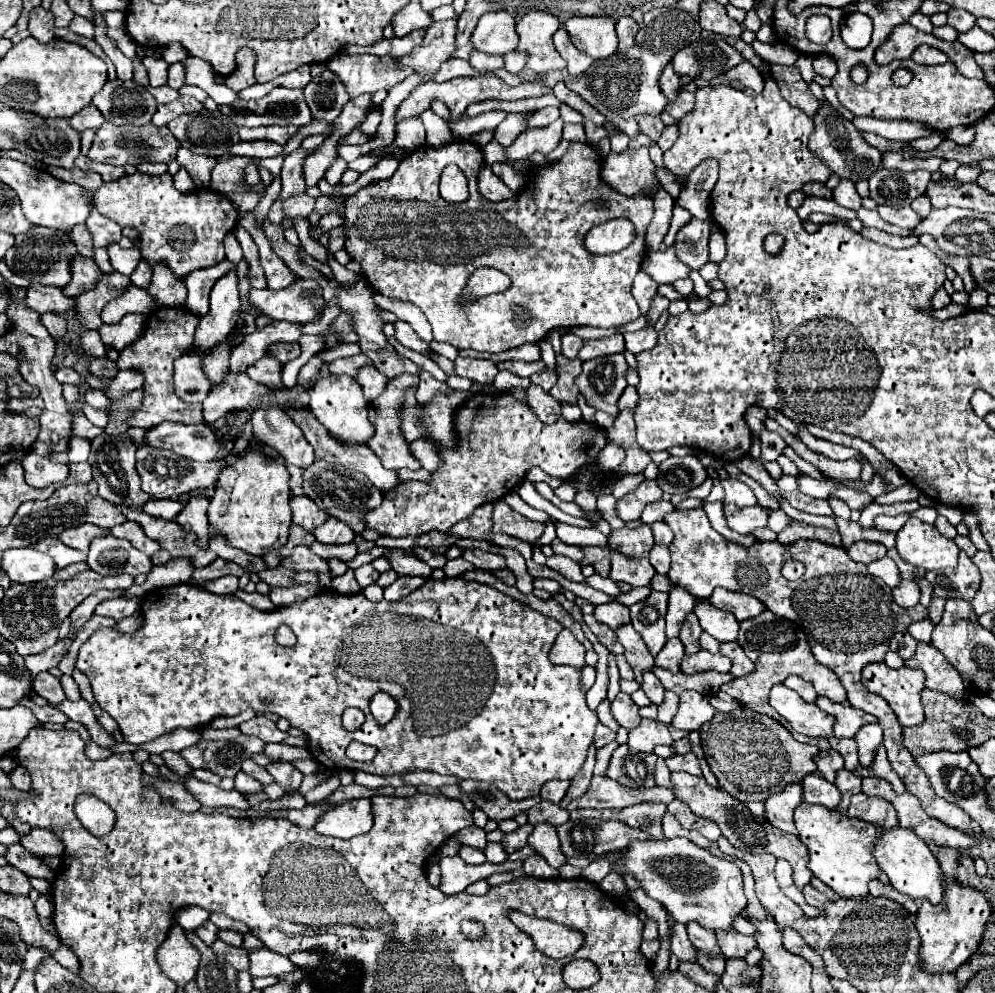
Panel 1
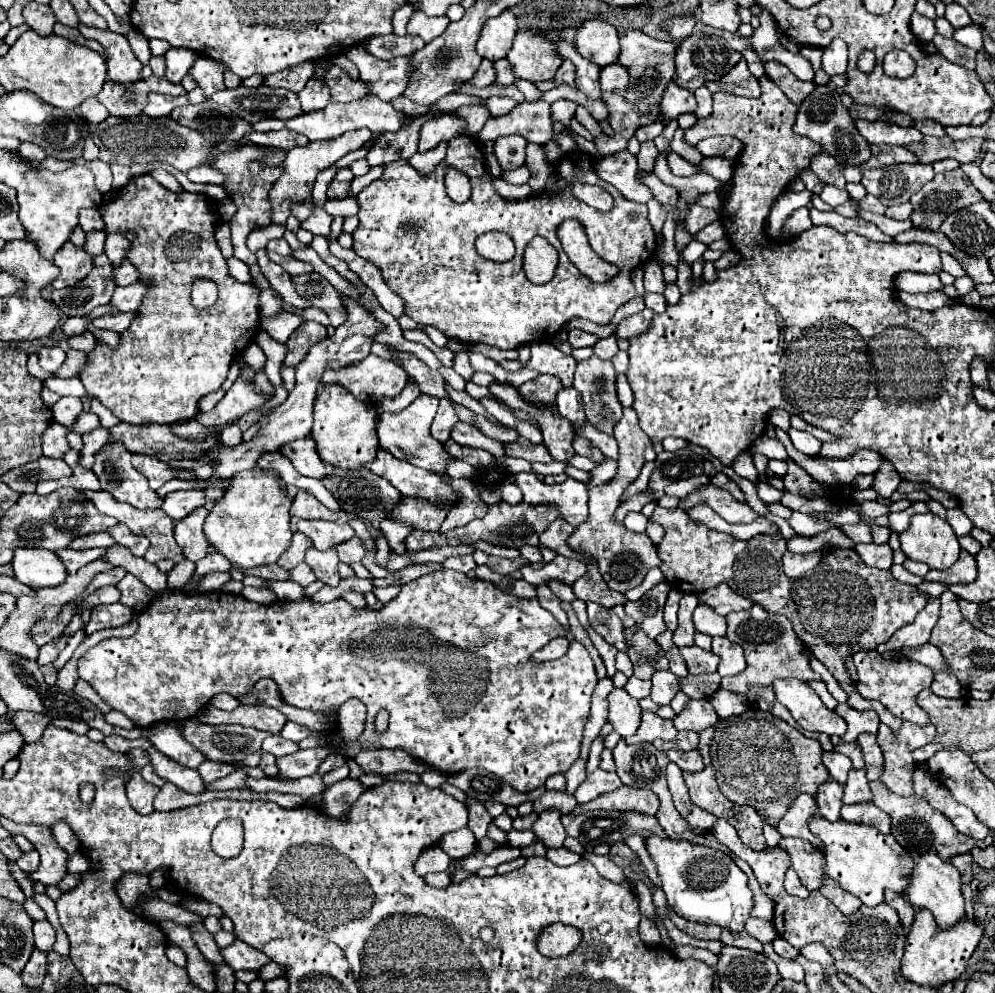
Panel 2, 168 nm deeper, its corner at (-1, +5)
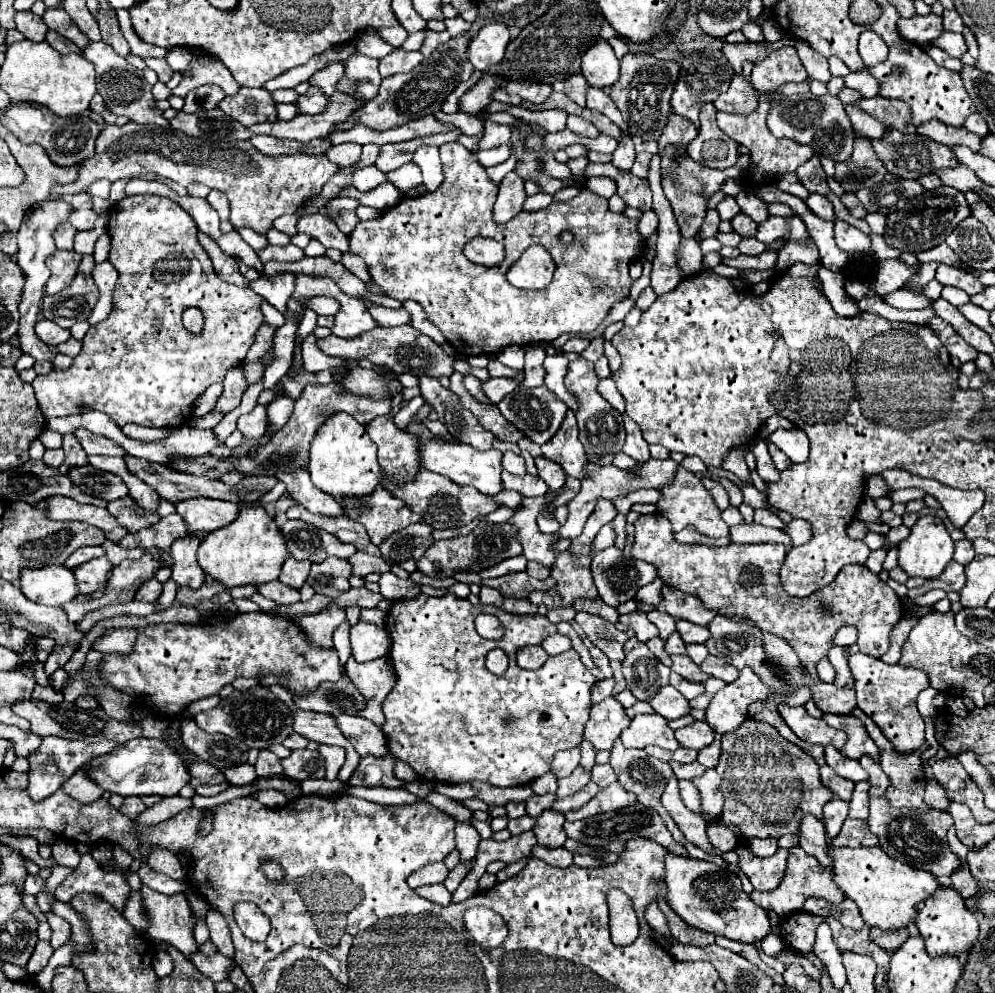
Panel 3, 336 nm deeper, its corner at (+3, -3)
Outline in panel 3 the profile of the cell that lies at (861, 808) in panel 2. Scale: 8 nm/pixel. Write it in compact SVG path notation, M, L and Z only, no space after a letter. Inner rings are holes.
M847 818L839 836L831 840L831 846L835 846L835 848L843 848L843 846L857 848L857 846L877 846L877 842L879 840L875 838L875 834L869 832L867 822Z

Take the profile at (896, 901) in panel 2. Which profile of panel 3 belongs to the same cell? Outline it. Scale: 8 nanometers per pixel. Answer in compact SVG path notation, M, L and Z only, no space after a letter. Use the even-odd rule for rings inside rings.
M871 928L869 938L871 938L877 946L893 952L893 950L897 950L897 948L909 938L909 932L907 932L907 928L899 928L899 930L895 930L895 932L883 932L883 930L879 930L879 928Z

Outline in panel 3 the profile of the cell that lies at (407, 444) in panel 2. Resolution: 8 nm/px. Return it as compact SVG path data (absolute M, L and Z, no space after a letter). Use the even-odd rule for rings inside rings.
M423 406L419 410L419 414L417 414L417 422L409 424L409 428L407 428L407 432L417 434L421 438L421 444L423 444L421 450L419 450L419 454L421 454L421 466L427 468L427 470L431 470L431 472L437 472L437 474L443 474L443 476L451 478L459 486L475 486L479 492L489 494L489 496L501 492L501 488L503 488L501 486L503 484L501 482L501 470L503 470L503 466L501 466L501 452L495 450L495 448L479 452L479 450L475 450L475 448L471 448L467 444L449 446L449 444L433 440L431 432L423 426L423 421L428 418L430 410L429 406Z

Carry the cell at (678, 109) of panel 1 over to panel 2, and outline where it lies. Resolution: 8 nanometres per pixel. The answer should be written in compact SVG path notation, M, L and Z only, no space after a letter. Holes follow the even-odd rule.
M701 86L699 90L695 90L695 98L697 98L697 110L693 114L697 118L709 116L711 114L711 92L707 90L707 86Z

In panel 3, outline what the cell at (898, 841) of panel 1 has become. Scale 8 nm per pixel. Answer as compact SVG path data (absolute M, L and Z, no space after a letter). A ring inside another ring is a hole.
M939 888L931 894L931 898L927 898L925 902L919 904L919 914L917 914L917 928L921 932L921 936L925 938L925 948L929 952L931 958L937 956L961 956L961 954L969 954L977 936L979 936L979 924L975 920L975 916L967 910L965 900L961 898L961 894L955 888Z

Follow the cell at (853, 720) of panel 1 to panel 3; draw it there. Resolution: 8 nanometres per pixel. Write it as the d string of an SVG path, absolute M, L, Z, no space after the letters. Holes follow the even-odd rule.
M823 714L823 720L837 728L843 730L847 734L847 744L843 746L841 754L853 760L859 760L861 756L871 756L875 758L875 762L879 762L879 748L875 746L875 742L869 738L865 726L861 720L853 718L853 716L841 716L841 714Z

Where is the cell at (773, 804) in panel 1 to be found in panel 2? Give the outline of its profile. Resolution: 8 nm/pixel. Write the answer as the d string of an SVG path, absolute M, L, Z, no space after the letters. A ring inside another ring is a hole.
M799 794L799 798L795 798L795 802L791 802L785 816L777 822L777 832L781 836L795 836L795 838L809 840L813 846L821 848L819 838L813 836L807 826L807 820L815 814L817 814L817 804L815 804L813 796Z

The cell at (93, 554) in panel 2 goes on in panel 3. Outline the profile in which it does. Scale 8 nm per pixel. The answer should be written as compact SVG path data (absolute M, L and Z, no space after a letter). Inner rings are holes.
M105 556L95 558L95 560L91 560L91 562L75 568L73 574L77 578L77 586L79 586L81 594L91 596L91 594L99 592L101 588L105 590L105 584L107 584L107 580L111 576L111 568L113 566L107 562Z

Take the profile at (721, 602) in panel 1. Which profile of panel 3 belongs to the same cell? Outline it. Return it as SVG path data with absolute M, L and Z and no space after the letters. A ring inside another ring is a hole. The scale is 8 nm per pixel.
M665 584L661 588L661 596L663 596L663 600L657 606L649 606L649 604L643 604L637 600L637 612L649 612L649 610L657 608L657 610L671 614L673 618L683 618L683 620L689 620L699 626L709 626L709 622L717 614L715 610L705 608L699 602L699 598L693 598L691 594L683 594L681 590L675 590Z

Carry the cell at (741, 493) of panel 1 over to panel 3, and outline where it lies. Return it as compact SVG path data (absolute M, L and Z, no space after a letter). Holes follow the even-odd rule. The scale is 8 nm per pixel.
M701 478L701 482L703 482L705 490L713 496L713 500L715 500L717 508L719 508L719 510L725 510L725 508L729 506L729 496L727 496L725 488L723 488L719 482L711 480L711 478Z

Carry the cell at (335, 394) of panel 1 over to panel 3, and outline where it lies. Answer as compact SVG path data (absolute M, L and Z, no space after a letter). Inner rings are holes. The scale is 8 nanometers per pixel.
M345 412L331 416L315 434L311 442L311 458L307 466L313 484L329 496L367 496L381 484L381 466L377 462L377 446L359 424Z

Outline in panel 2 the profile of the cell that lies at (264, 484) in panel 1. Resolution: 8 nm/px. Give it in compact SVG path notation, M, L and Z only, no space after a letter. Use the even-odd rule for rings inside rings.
M245 470L229 480L223 496L215 502L205 520L205 534L211 546L241 568L273 564L291 544L291 508L293 498L281 488L275 470Z

